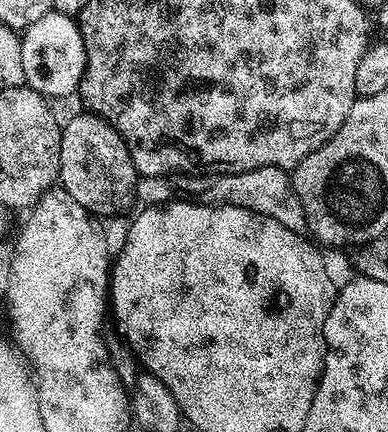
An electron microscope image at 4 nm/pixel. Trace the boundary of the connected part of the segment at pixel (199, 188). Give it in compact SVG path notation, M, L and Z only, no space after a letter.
M256 167L250 171L229 171L213 173L210 179L201 180L199 176L189 173L184 176L181 187L189 195L198 195L205 205L222 207L246 207L258 211L260 215L279 221L279 225L287 225L287 229L304 232L305 210L293 188L293 180L288 170L279 167Z

